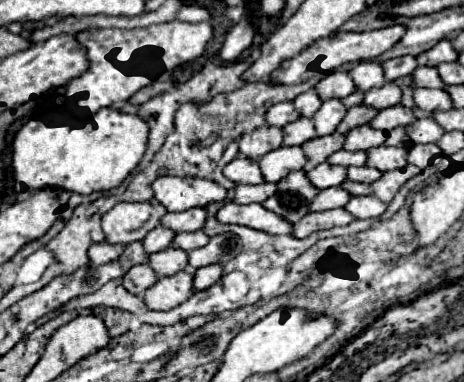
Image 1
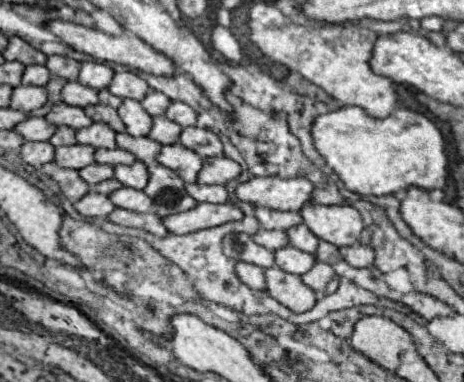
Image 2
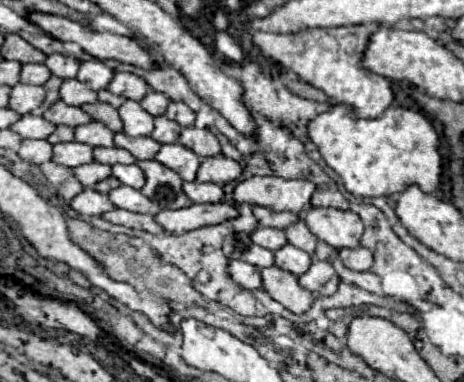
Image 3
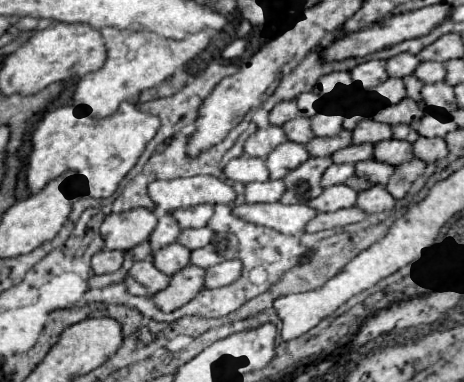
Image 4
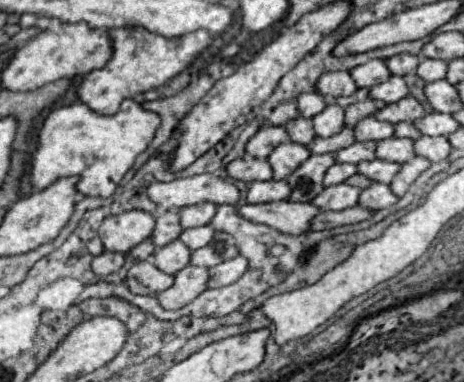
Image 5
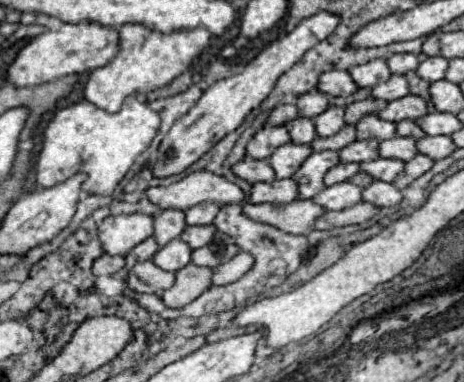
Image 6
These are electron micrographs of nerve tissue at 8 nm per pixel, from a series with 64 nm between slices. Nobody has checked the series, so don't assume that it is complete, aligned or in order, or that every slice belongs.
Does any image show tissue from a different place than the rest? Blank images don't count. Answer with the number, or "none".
none

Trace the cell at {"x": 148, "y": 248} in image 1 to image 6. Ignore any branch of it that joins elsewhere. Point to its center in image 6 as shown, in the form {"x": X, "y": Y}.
{"x": 169, "y": 224}

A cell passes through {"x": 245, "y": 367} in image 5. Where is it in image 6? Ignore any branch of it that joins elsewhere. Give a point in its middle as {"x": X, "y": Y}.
{"x": 191, "y": 379}

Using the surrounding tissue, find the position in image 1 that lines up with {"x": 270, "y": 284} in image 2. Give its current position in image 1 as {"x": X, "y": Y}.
{"x": 193, "y": 284}

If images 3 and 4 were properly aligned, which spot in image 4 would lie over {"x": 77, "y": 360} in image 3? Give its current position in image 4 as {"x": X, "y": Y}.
{"x": 386, "y": 360}

